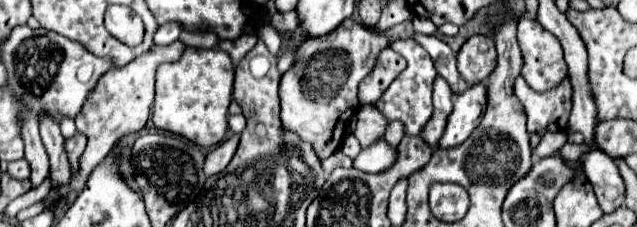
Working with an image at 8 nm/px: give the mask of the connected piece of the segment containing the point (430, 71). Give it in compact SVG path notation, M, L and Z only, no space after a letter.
M397 39L391 43L391 49L407 59L407 69L403 73L399 73L399 77L387 87L387 91L381 95L381 99L375 105L385 115L385 119L403 121L407 135L419 135L421 127L429 121L429 117L433 113L431 87L433 87L437 71L435 71L435 65L433 65L429 53L413 39Z

